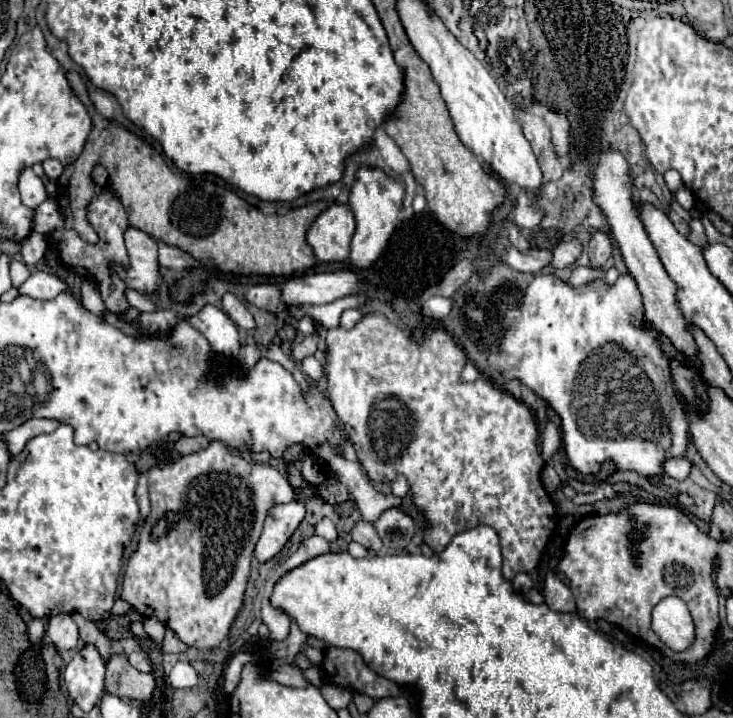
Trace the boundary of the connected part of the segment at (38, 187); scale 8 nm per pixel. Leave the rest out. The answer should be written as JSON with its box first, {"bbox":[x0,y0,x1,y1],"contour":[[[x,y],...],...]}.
{"bbox":[20,168,48,210],"contour":[[[26,168],[20,174],[20,194],[22,194],[22,202],[24,206],[36,210],[48,196],[44,192],[44,182],[42,178],[38,178],[32,168]]]}

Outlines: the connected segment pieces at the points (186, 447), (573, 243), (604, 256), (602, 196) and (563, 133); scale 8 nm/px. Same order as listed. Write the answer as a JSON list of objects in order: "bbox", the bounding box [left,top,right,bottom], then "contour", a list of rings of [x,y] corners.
[{"bbox":[176,436,210,454],"contour":[[[196,436],[196,438],[180,438],[176,442],[176,450],[180,454],[192,454],[192,452],[198,452],[198,450],[204,450],[210,442],[204,438],[204,436]]]},{"bbox":[552,240,582,268],"contour":[[[568,240],[568,242],[560,242],[554,250],[552,250],[552,266],[554,268],[566,268],[570,264],[576,262],[576,258],[582,252],[582,244],[578,240]]]},{"bbox":[588,232,612,268],"contour":[[[596,232],[590,242],[588,242],[588,248],[590,248],[590,266],[592,268],[604,268],[608,258],[612,256],[612,242],[610,242],[610,236],[604,234],[604,232]]]},{"bbox":[592,148,706,408],"contour":[[[608,148],[598,160],[598,166],[592,172],[592,180],[594,180],[594,200],[600,206],[600,210],[606,214],[608,224],[612,228],[612,234],[620,244],[620,252],[624,256],[628,272],[636,280],[636,284],[638,284],[638,288],[642,292],[646,324],[652,330],[668,336],[672,340],[672,344],[688,356],[686,364],[670,362],[674,386],[680,390],[680,394],[690,404],[694,404],[696,408],[704,408],[704,402],[706,402],[704,388],[694,380],[694,374],[700,370],[700,362],[696,360],[696,344],[692,340],[692,334],[686,330],[686,320],[684,320],[682,312],[676,306],[676,284],[666,274],[666,270],[664,270],[664,266],[662,266],[652,242],[650,242],[650,238],[648,238],[648,234],[646,234],[646,230],[644,230],[644,226],[642,226],[642,222],[638,218],[636,198],[634,198],[632,186],[630,186],[632,178],[628,174],[628,162],[624,160],[624,156],[620,152],[616,152],[614,148]]]},{"bbox":[544,108,570,158],"contour":[[[546,108],[544,118],[546,118],[550,132],[552,132],[552,146],[554,146],[556,156],[558,158],[568,156],[568,152],[570,152],[570,122],[568,122],[568,116],[564,112]]]}]

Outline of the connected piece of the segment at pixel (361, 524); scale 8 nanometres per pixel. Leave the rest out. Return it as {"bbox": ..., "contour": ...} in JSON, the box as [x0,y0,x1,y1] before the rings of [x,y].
{"bbox":[350,520,382,552],"contour":[[[358,520],[352,530],[350,530],[350,538],[358,544],[362,544],[364,548],[368,548],[370,552],[378,552],[382,548],[382,540],[378,538],[372,522],[366,520]]]}

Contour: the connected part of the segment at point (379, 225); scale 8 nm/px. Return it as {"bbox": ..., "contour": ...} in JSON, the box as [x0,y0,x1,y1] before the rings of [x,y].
{"bbox":[348,168,406,268],"contour":[[[358,168],[356,180],[350,188],[348,204],[356,218],[356,232],[352,236],[352,250],[350,250],[350,262],[358,268],[368,268],[374,264],[374,260],[382,254],[386,248],[396,224],[398,224],[398,212],[402,208],[402,200],[406,194],[406,186],[400,180],[390,178],[380,168]]]}

